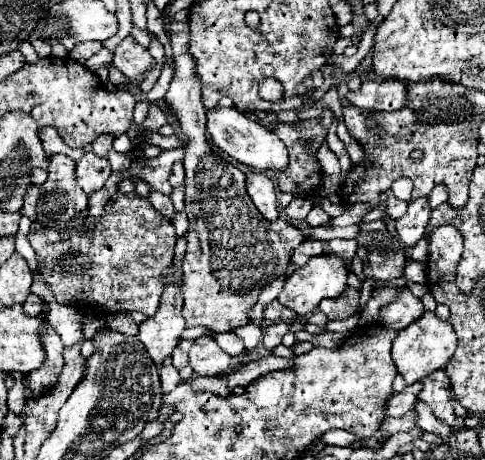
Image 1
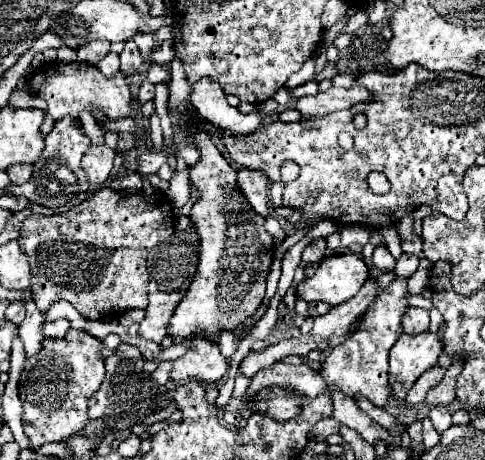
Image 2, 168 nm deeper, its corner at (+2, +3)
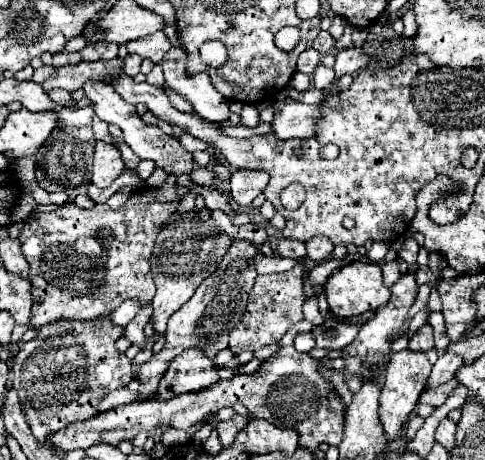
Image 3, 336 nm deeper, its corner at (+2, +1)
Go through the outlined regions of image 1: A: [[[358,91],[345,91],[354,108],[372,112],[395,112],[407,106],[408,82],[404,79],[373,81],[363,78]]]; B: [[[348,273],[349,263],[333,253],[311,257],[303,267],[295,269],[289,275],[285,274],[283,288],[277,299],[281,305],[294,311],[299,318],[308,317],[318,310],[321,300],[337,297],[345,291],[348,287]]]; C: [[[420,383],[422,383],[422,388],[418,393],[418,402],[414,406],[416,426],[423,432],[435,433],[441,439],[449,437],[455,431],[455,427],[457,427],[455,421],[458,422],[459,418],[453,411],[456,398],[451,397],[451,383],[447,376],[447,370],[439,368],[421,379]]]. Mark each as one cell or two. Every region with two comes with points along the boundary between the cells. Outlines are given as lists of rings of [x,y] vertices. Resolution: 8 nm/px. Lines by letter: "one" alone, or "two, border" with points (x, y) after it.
A: one
B: one
C: two, border (418, 400), (422, 400), (442, 422), (454, 427)

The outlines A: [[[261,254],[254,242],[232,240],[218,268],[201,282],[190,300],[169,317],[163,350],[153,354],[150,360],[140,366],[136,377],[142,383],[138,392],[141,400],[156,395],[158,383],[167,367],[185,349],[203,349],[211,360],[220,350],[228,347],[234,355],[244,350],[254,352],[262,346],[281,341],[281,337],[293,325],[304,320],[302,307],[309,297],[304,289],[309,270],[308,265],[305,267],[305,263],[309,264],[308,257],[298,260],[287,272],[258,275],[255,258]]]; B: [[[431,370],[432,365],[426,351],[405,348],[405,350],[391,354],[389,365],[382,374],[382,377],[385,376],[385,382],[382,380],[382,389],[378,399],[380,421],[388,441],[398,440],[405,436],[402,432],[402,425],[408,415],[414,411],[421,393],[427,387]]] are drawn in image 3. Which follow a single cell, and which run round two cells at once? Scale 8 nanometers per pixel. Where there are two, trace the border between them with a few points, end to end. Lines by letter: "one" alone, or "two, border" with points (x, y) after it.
A: two, border (257, 274), (245, 303), (245, 311), (228, 336), (228, 346)
B: one

